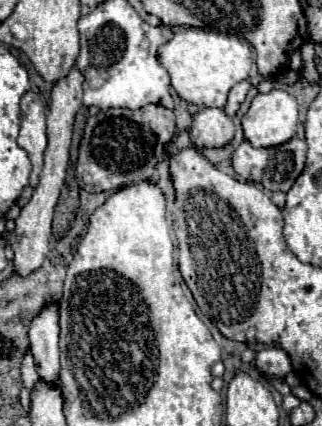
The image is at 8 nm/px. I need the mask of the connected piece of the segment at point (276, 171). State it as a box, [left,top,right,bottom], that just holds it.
[232,138,306,192]

